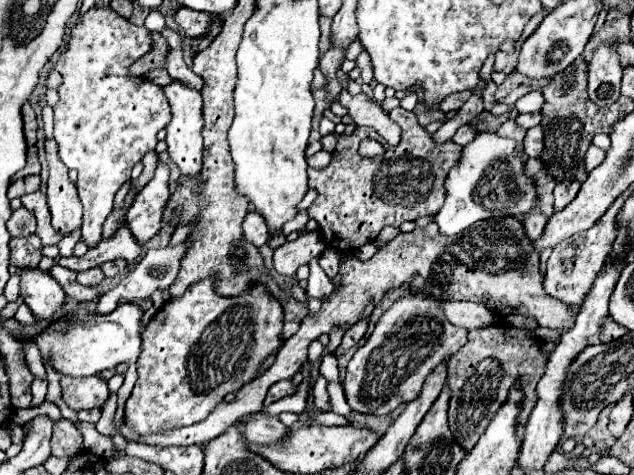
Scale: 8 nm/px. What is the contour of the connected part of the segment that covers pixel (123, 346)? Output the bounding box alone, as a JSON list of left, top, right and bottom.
[35,302,145,428]

